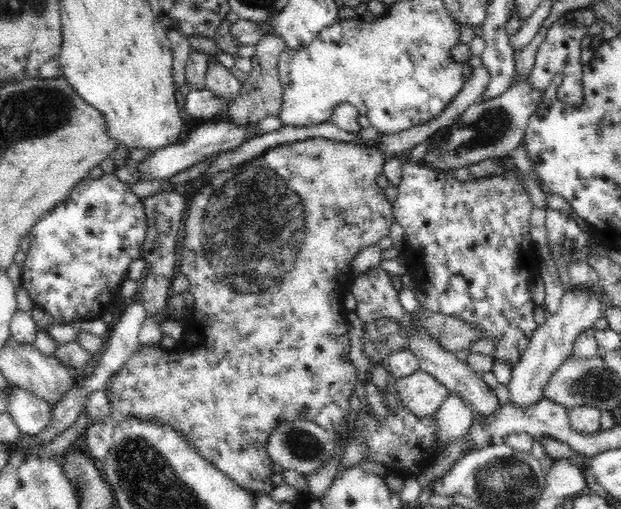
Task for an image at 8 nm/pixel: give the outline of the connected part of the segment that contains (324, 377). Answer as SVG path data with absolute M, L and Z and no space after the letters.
M310 138L304 142L270 147L264 154L222 171L218 176L210 177L202 186L194 187L189 197L188 215L183 221L183 253L177 269L177 272L184 274L188 279L187 291L194 296L190 316L184 320L188 334L169 349L152 343L142 346L134 351L118 372L110 376L104 389L107 390L111 408L120 418L144 420L172 428L172 431L176 431L196 449L204 461L210 461L210 464L226 477L244 490L254 493L269 492L278 483L278 477L273 474L274 463L266 455L268 438L278 424L304 418L320 425L328 433L337 434L342 419L350 412L350 399L357 378L356 367L348 360L350 337L346 317L349 310L342 303L344 294L353 282L354 274L350 270L350 264L358 252L362 252L368 246L378 245L381 238L389 236L391 224L395 221L393 204L390 204L384 195L385 189L378 187L376 183L376 177L383 172L384 162L386 156L377 146Z

